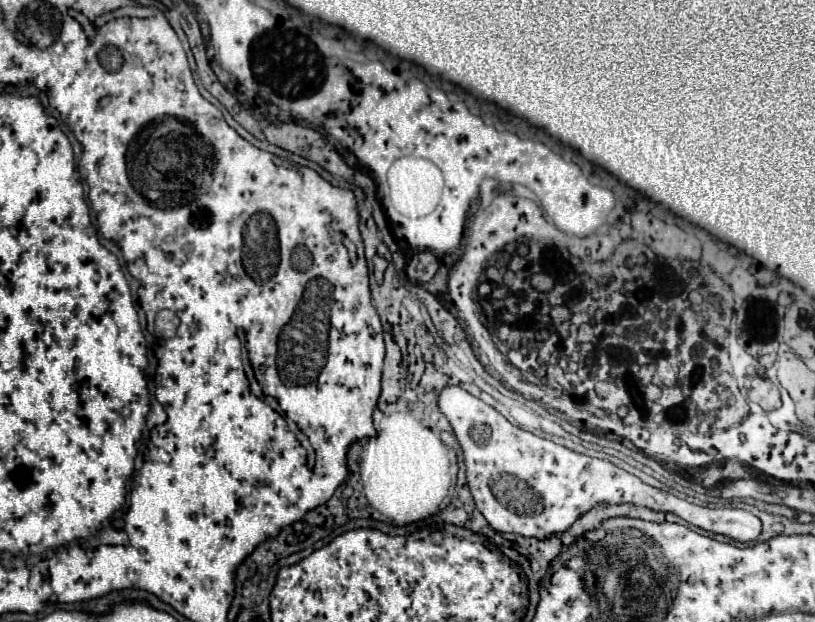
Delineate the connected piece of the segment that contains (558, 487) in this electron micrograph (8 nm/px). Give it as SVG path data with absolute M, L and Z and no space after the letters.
M446 386L440 392L438 410L448 418L450 426L458 438L458 444L462 448L464 464L466 464L466 482L468 482L468 488L476 502L476 508L482 512L482 516L488 520L488 524L496 532L510 532L510 534L532 536L532 538L540 538L540 540L546 540L548 536L562 536L582 514L592 510L596 504L634 504L634 506L646 506L646 508L660 510L660 512L672 512L694 526L700 526L714 534L724 534L738 542L752 542L762 532L760 520L746 510L704 508L704 506L690 504L682 498L676 498L674 494L652 488L652 486L644 484L638 476L628 474L626 470L614 466L608 460L572 452L566 446L554 444L546 438L540 438L528 430L522 430L522 428L510 424L492 406L488 406L486 402L482 402L480 398L468 394L466 390L462 390L458 386Z

